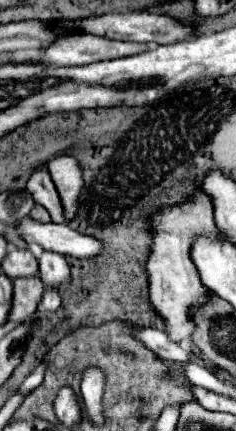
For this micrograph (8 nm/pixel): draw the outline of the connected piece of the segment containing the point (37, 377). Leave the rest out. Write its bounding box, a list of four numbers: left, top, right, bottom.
[18,360,48,394]

